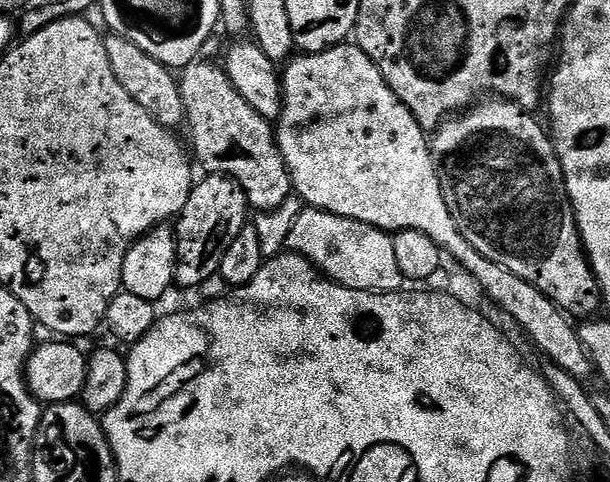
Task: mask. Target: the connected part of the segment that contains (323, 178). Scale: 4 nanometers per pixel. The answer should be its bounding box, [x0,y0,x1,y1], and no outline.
[275,45,594,381]

